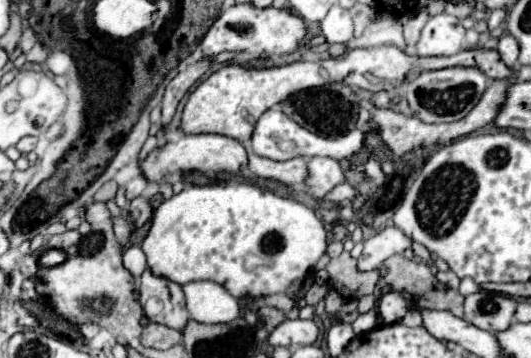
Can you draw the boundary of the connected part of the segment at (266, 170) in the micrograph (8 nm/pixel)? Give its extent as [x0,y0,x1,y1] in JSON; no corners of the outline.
[249,149,307,185]

